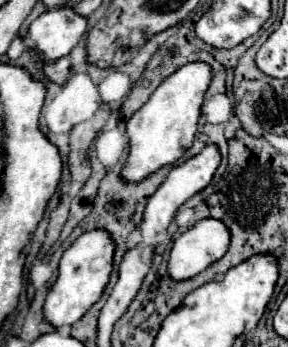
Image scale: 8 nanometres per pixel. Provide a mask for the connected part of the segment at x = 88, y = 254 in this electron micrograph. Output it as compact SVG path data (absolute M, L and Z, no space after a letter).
M92 230L82 234L60 258L58 278L42 306L44 320L54 328L72 326L74 322L78 322L100 300L112 272L112 258L114 244L106 230Z

